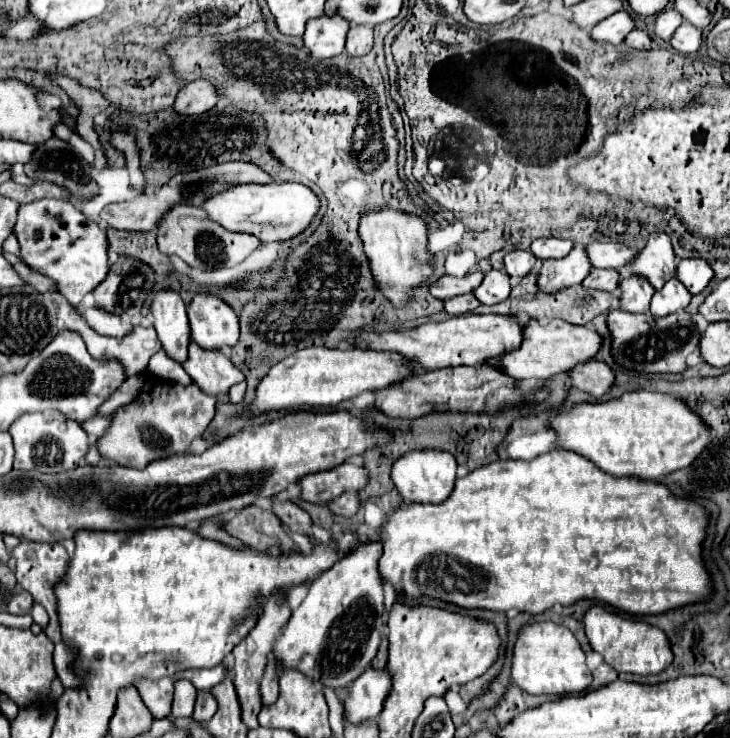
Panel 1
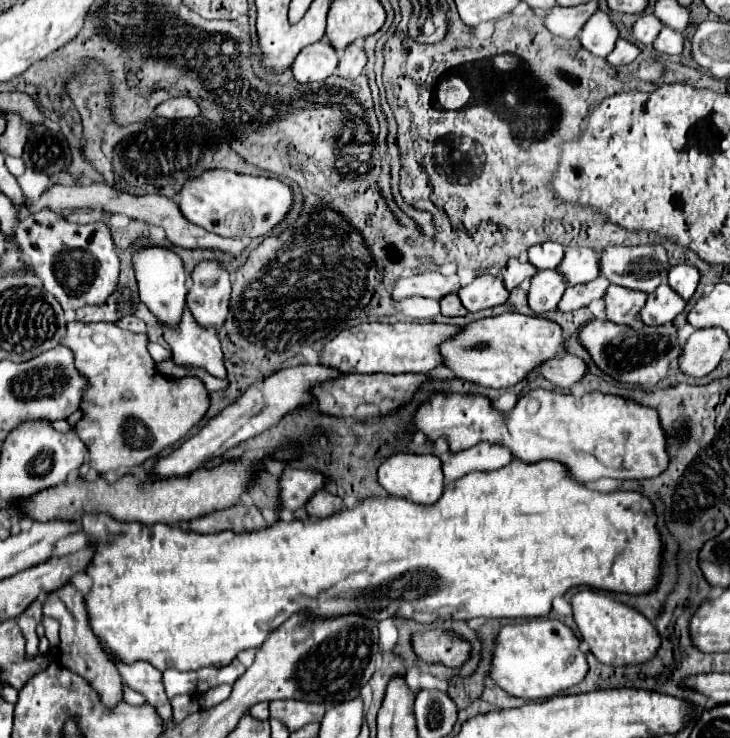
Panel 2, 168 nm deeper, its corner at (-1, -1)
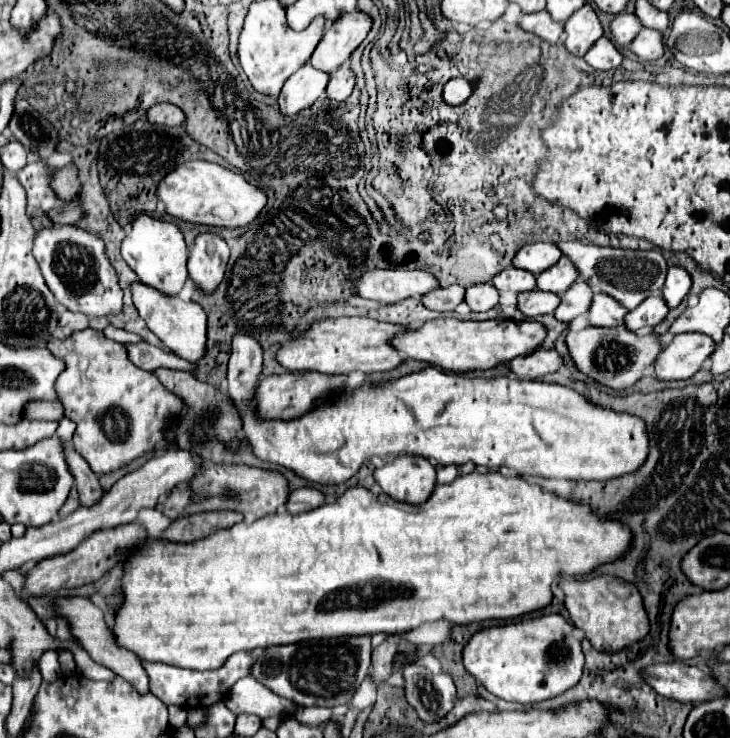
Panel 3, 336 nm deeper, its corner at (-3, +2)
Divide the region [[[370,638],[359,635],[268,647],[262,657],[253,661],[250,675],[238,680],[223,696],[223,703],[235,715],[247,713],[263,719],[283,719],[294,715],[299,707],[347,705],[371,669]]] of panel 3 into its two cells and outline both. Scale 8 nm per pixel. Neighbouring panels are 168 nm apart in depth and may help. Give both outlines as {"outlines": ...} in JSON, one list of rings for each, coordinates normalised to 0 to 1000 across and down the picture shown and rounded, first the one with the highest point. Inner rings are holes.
{"outlines":[[[[492,860],[367,877],[359,890],[347,896],[342,915],[410,958],[475,955],[508,907],[511,875],[507,864],[508,860]]],[[[344,915],[326,921],[315,936],[305,943],[305,953],[322,969],[356,970],[356,973],[385,973],[403,969],[410,957],[400,950],[381,943],[381,939],[363,932]]]]}

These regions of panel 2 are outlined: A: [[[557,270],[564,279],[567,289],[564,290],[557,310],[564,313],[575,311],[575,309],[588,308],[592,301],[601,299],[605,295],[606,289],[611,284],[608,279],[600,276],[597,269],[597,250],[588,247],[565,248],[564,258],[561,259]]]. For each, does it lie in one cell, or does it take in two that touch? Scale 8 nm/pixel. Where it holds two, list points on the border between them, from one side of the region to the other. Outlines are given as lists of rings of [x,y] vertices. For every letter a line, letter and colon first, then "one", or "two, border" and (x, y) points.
A: two, border (599, 276), (588, 282), (567, 286)

